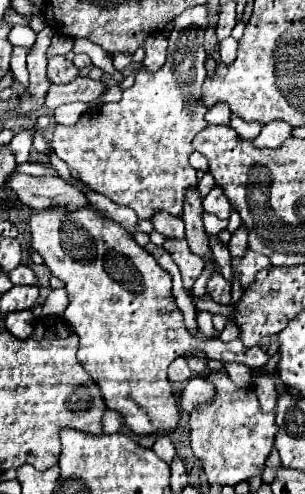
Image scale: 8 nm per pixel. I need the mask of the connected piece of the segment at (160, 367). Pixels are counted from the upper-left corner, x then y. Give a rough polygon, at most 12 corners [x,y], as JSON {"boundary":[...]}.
{"boundary":[[93,206],[33,212],[77,358],[133,434],[177,430],[167,366],[199,340],[171,276]]}

